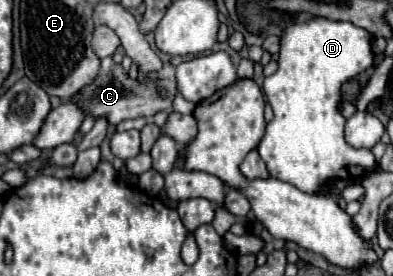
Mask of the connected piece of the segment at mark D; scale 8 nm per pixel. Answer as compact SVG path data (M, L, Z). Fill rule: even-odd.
M312 19L308 23L292 23L282 35L282 49L278 59L278 71L264 79L262 91L274 109L274 119L266 125L266 133L258 145L258 153L264 159L270 175L280 181L290 181L304 193L316 193L328 179L360 179L376 169L376 159L370 149L354 149L344 141L344 117L338 111L340 87L350 77L372 67L370 33L330 19Z

